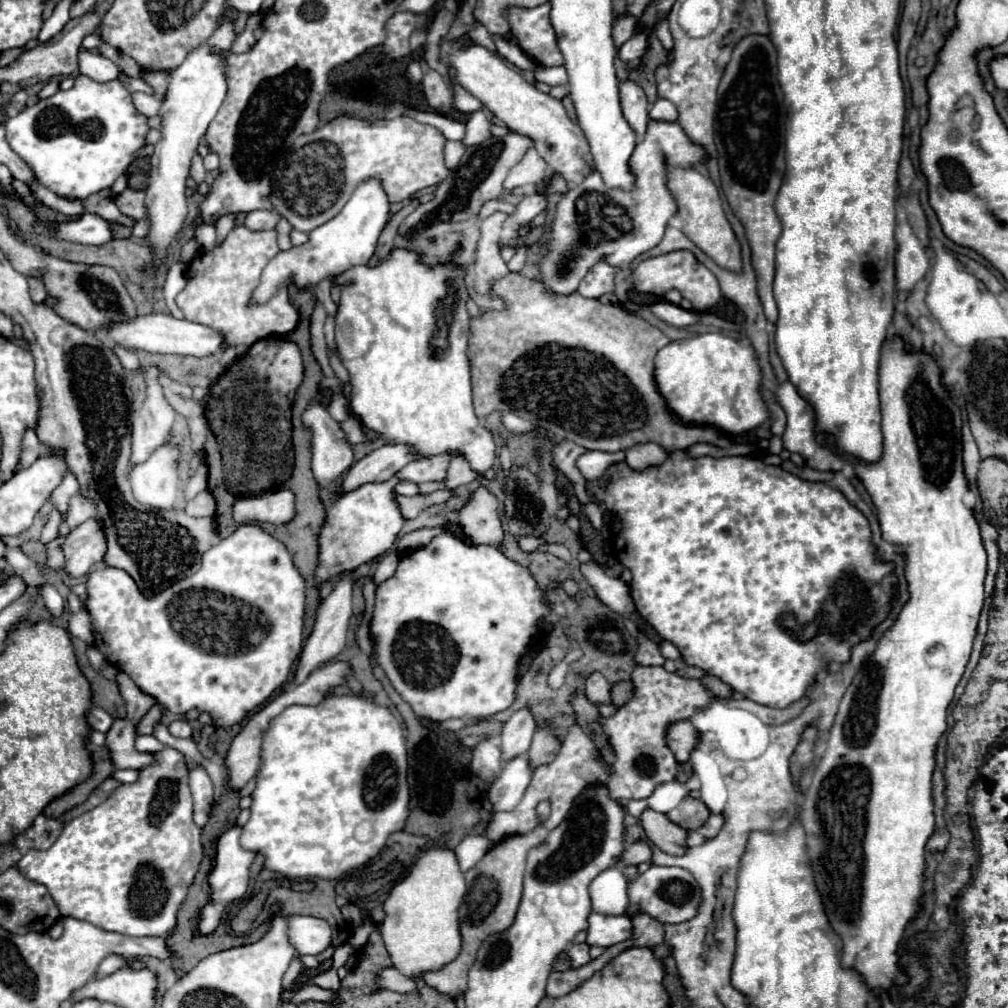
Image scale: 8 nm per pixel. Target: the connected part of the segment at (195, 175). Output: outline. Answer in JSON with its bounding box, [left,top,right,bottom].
[190,153,206,183]

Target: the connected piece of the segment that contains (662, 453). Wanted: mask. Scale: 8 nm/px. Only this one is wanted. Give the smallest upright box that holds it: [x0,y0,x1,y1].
[626,443,666,469]

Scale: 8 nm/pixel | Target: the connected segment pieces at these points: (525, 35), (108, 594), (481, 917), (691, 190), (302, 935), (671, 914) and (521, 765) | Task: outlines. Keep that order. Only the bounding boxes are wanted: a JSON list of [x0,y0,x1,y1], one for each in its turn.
[[504,3,564,65],[84,525,304,727],[424,827,548,999],[668,169,742,271],[290,915,332,955],[628,865,702,923],[488,755,532,811]]

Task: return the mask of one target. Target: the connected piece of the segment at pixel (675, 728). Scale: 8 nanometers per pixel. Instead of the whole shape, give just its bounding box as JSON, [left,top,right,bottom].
[668,721,700,763]

